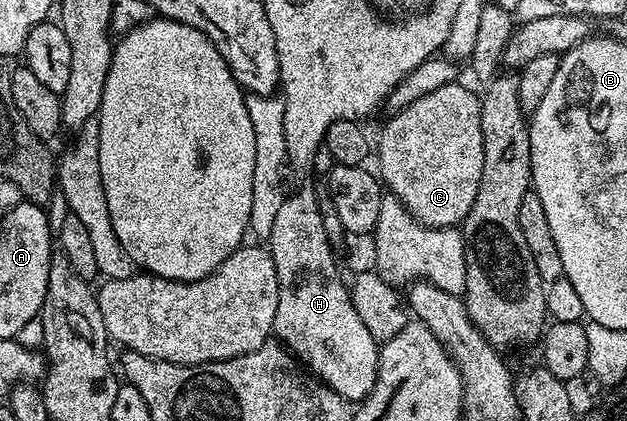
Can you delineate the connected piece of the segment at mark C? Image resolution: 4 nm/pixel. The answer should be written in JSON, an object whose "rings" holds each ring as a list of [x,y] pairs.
{"rings":[[[454,81],[435,89],[435,93],[427,93],[427,97],[419,97],[419,101],[415,101],[415,105],[407,105],[407,109],[396,112],[390,119],[393,120],[386,125],[381,140],[375,143],[375,159],[377,155],[377,163],[381,166],[379,178],[387,188],[388,194],[392,198],[398,199],[415,216],[422,227],[456,228],[467,217],[467,213],[471,209],[471,201],[475,201],[475,193],[479,193],[479,177],[483,177],[483,129],[481,128],[481,101],[478,92],[468,91],[461,81]]]}

